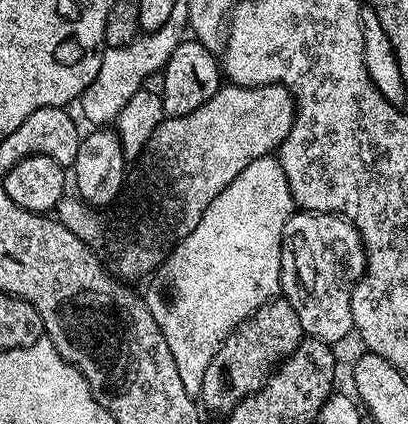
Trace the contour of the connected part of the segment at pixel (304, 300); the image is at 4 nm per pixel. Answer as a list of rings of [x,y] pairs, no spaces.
[[[307,211],[293,212],[288,218],[280,240],[280,293],[283,300],[288,301],[290,307],[294,307],[300,328],[309,338],[337,343],[336,341],[342,340],[348,332],[353,332],[352,295],[350,280],[348,281],[348,264],[351,263],[352,256],[356,256],[356,259],[363,258],[364,248],[356,228],[344,218],[332,213]]]

